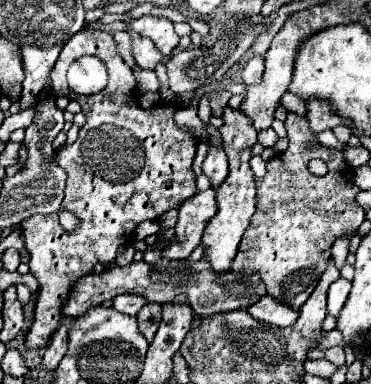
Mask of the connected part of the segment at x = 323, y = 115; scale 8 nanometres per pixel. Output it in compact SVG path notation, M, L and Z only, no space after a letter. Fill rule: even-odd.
M308 101L308 123L310 129L314 133L326 131L326 129L334 129L336 125L348 125L352 127L350 121L344 121L342 117L336 117L332 113L332 109L328 109L328 105L324 105L324 101Z

